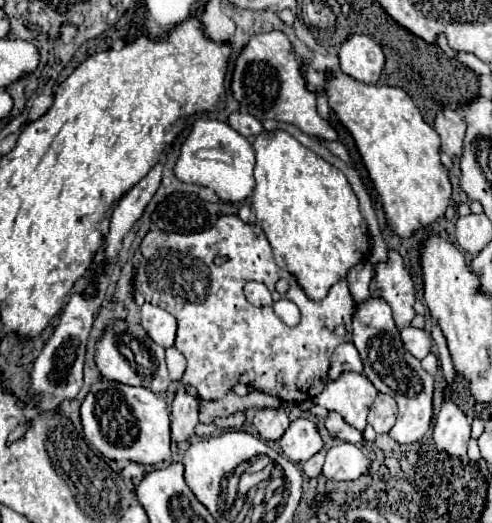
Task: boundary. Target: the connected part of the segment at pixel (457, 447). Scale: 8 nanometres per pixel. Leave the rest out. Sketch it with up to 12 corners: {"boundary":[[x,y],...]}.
{"boundary":[[445,399],[435,417],[437,449],[470,463],[471,425]]}

